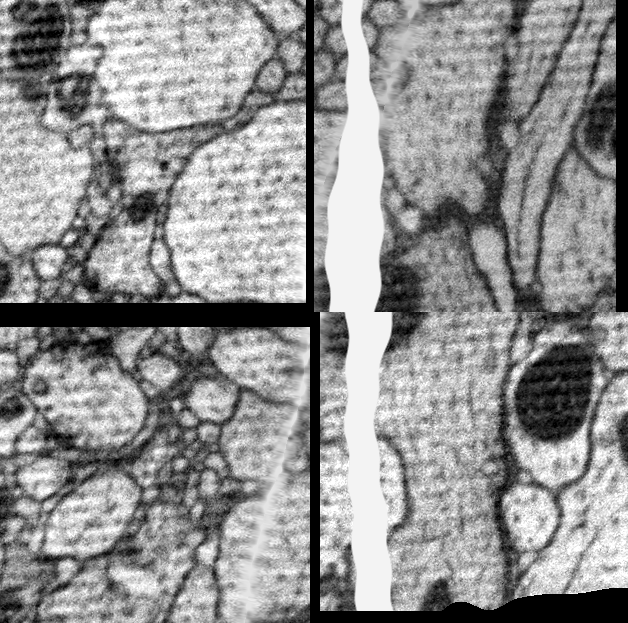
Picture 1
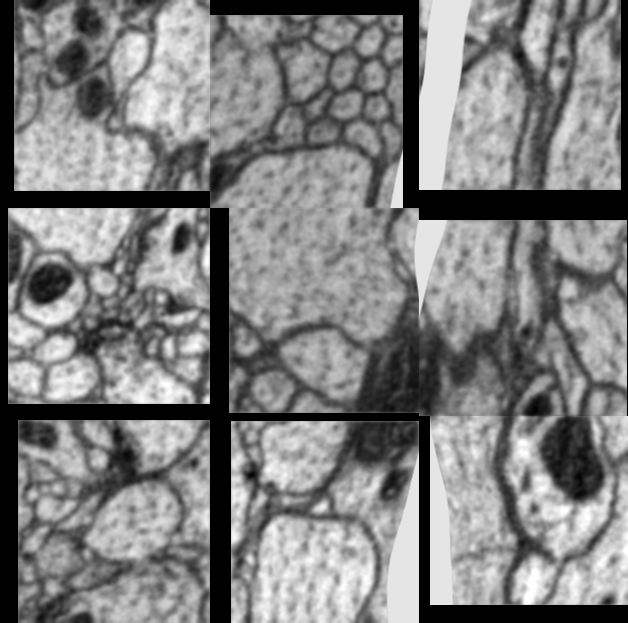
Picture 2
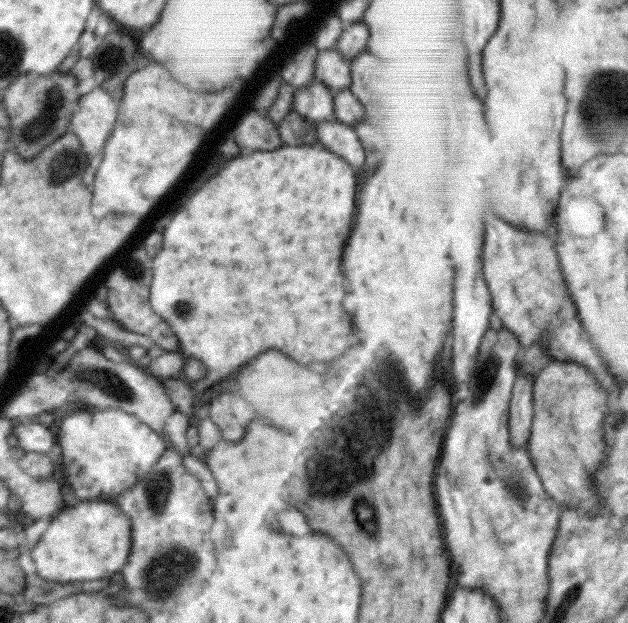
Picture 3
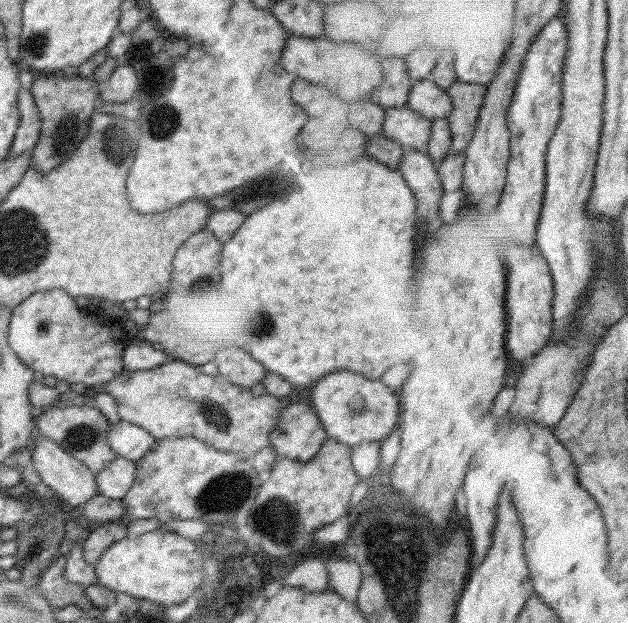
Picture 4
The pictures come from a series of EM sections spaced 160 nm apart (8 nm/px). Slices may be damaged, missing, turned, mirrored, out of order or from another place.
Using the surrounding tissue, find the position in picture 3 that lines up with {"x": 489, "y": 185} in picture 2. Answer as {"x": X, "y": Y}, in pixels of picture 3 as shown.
{"x": 424, "y": 210}

